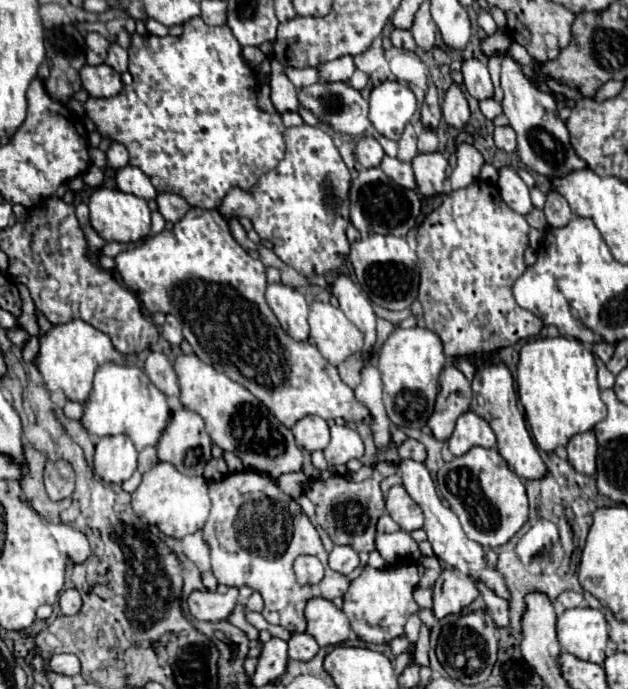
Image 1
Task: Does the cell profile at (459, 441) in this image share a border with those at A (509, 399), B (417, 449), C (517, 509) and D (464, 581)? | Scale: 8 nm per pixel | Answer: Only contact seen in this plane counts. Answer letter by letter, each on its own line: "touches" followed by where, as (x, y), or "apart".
A: touches (486, 423)
B: apart
C: touches (475, 446)
D: apart

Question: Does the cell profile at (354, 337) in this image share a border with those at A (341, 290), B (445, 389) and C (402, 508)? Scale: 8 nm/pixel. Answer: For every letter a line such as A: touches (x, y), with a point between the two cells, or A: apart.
A: touches (353, 324)
B: apart
C: apart

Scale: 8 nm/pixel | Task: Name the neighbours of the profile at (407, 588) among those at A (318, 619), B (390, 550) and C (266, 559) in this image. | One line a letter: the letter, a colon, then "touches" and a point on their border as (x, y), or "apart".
A: touches (348, 620)
B: touches (402, 561)
C: touches (347, 589)

